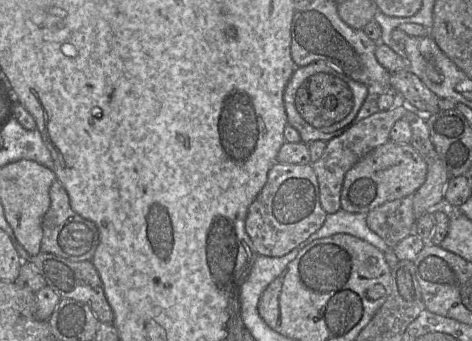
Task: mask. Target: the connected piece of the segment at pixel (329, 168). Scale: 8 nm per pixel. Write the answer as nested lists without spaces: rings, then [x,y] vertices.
[[[398,102],[393,108],[378,111],[362,119],[341,135],[327,141],[320,159],[310,163],[317,176],[320,203],[327,214],[336,213],[341,209],[340,196],[346,172],[372,149],[389,141],[390,130],[394,123],[403,119],[410,110],[412,109],[407,105]]]

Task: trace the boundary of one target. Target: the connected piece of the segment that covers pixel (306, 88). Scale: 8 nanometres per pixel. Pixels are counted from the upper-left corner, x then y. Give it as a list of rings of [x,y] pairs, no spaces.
[[[310,75],[295,94],[295,107],[308,124],[328,127],[351,112],[353,94],[344,81],[333,75]]]

